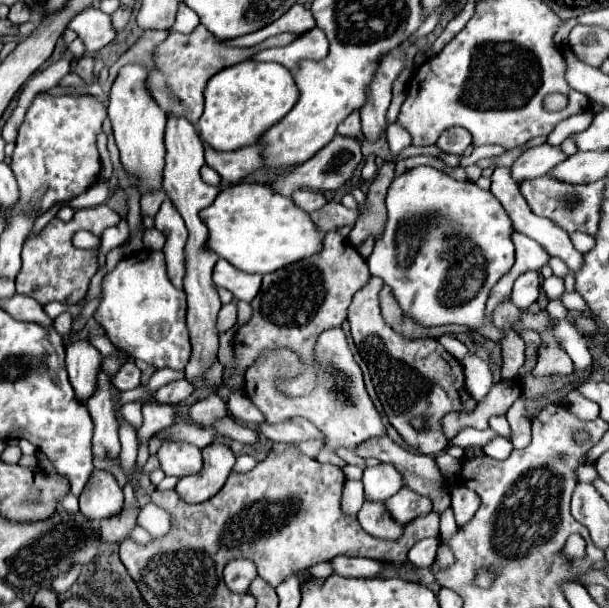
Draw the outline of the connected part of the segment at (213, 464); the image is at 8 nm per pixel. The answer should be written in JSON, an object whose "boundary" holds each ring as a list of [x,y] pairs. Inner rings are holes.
{"boundary":[[[218,439],[202,449],[204,467],[198,475],[188,475],[178,481],[176,493],[186,503],[204,503],[214,497],[226,483],[230,469],[236,461],[232,451]]]}

